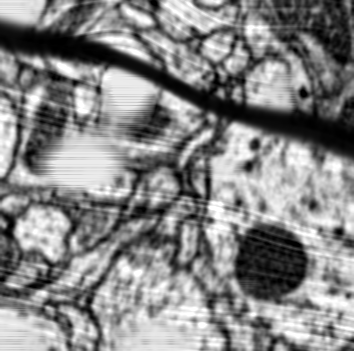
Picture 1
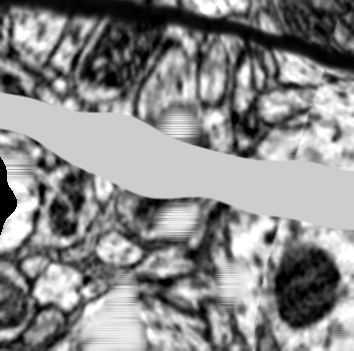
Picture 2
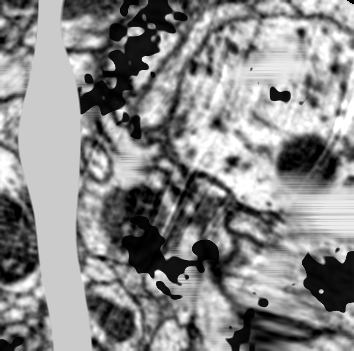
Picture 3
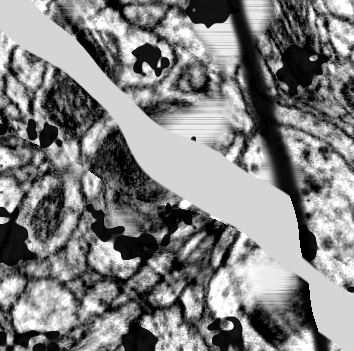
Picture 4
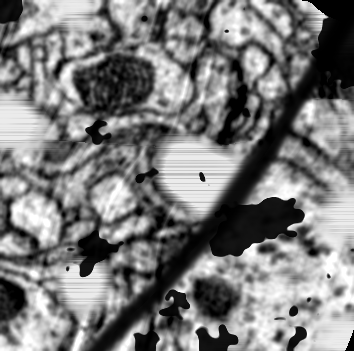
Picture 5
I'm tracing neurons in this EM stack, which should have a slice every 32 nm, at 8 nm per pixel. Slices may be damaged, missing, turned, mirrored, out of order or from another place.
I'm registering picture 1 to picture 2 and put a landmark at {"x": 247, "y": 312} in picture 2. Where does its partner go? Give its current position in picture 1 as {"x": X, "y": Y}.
{"x": 216, "y": 224}

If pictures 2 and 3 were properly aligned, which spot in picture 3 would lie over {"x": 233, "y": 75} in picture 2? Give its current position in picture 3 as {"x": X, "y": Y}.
{"x": 101, "y": 136}

